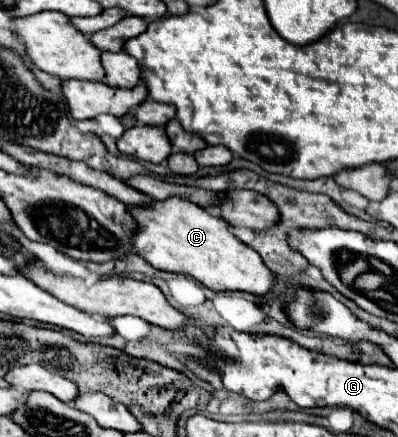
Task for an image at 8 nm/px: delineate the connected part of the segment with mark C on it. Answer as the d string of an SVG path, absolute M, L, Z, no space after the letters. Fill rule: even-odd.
M180 198L152 202L148 208L130 208L130 212L138 222L134 248L154 268L192 276L214 292L240 290L266 296L276 286L276 274L254 248L230 232L230 224L222 220L222 216Z

